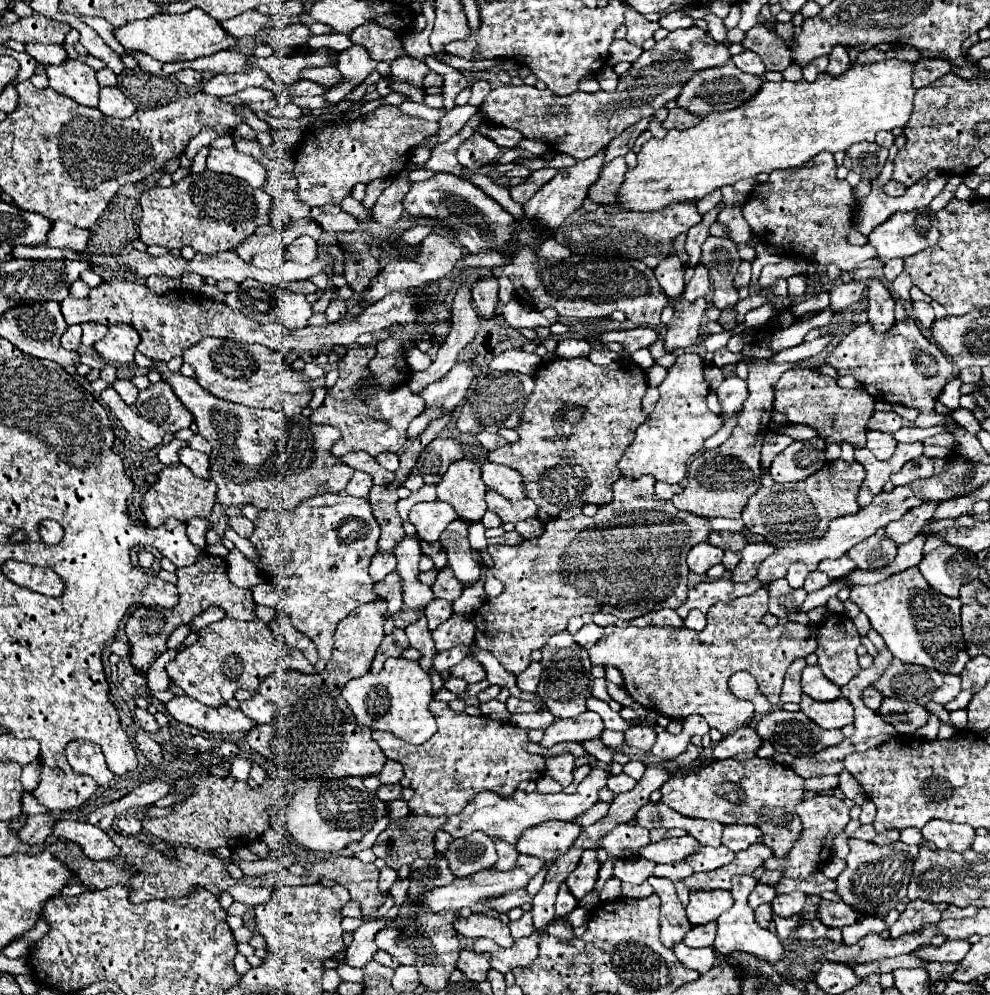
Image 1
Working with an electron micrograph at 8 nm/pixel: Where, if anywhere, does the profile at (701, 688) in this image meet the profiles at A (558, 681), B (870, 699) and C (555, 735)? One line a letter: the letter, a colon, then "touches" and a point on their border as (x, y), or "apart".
A: touches (588, 657)
B: apart
C: apart

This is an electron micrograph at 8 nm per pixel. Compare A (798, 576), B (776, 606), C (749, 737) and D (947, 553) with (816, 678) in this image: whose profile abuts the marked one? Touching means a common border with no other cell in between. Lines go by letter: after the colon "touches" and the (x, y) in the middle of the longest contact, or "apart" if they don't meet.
A: apart
B: apart
C: apart
D: apart

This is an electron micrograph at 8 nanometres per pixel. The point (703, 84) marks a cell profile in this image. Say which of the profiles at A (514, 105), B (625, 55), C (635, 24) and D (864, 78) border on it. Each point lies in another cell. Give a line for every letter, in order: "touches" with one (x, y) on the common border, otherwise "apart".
A: touches (698, 71)
B: apart
C: apart
D: touches (736, 107)

